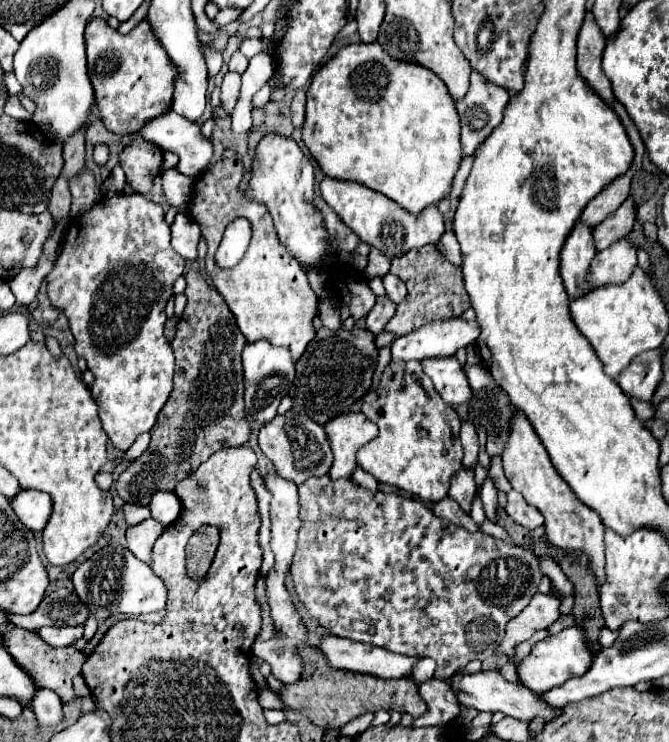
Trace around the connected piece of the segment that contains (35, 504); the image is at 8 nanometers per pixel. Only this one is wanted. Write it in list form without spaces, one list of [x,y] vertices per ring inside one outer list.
[[[23,489],[13,501],[11,501],[13,511],[17,513],[19,521],[29,527],[31,531],[43,531],[47,525],[51,511],[53,511],[53,501],[47,493],[43,491],[33,491],[33,489]]]

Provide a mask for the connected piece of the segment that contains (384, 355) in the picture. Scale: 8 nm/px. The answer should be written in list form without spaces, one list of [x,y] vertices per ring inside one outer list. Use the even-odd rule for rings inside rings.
[[[391,345],[383,347],[379,351],[378,363],[373,374],[373,384],[378,384],[382,376],[383,371],[390,363],[391,360]]]

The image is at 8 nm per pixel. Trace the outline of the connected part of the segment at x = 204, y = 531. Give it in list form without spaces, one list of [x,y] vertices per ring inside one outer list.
[[[199,527],[187,543],[187,573],[195,579],[203,579],[205,571],[213,563],[219,543],[217,527]]]

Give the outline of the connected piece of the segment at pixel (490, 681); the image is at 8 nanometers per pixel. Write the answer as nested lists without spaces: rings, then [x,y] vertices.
[[[479,671],[475,675],[453,675],[449,679],[449,683],[453,685],[453,689],[459,695],[459,701],[467,707],[475,707],[477,711],[501,711],[509,717],[521,719],[521,721],[533,721],[537,717],[541,717],[545,723],[553,721],[557,717],[557,709],[551,707],[549,703],[545,703],[543,699],[539,699],[539,695],[535,695],[533,691],[529,691],[527,687],[523,687],[521,683],[509,683],[505,681],[499,671]]]

